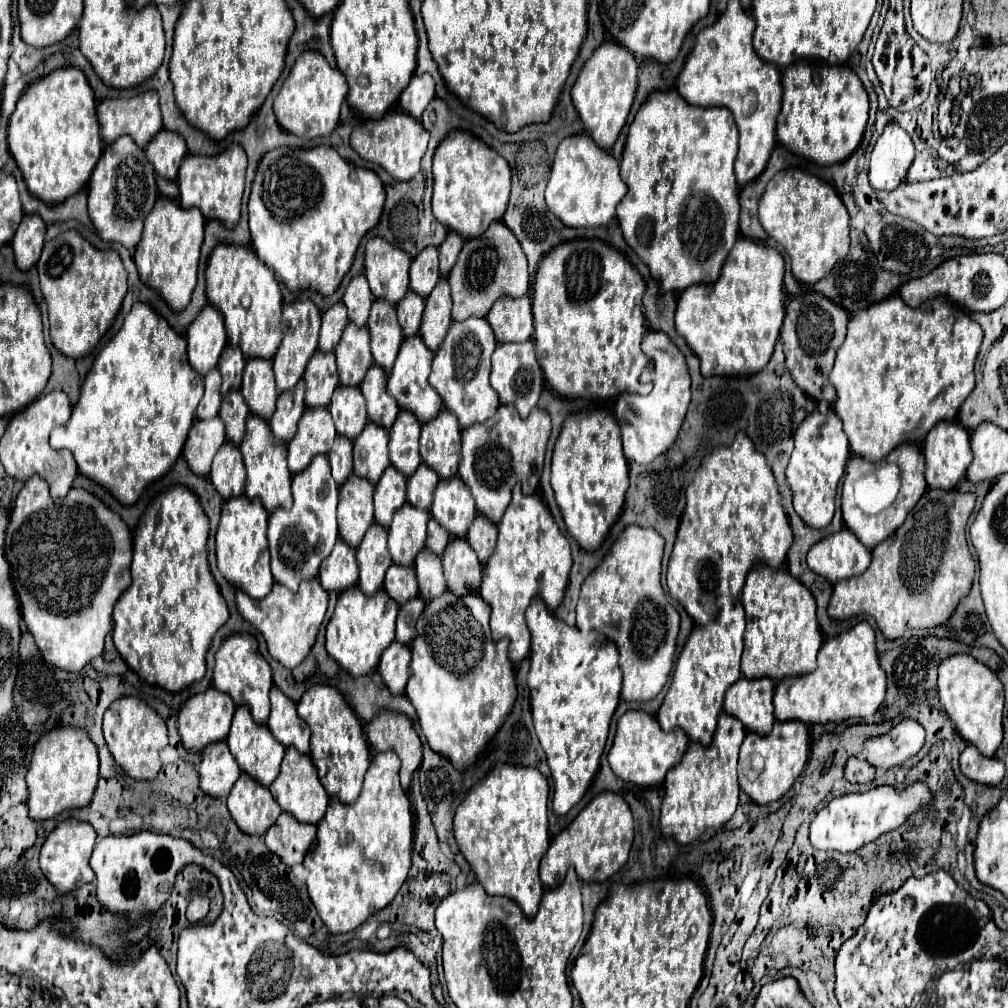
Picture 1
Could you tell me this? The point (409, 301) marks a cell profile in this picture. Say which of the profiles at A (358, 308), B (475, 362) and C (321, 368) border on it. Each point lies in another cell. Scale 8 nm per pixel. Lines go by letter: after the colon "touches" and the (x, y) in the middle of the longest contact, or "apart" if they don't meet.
A: apart
B: apart
C: apart

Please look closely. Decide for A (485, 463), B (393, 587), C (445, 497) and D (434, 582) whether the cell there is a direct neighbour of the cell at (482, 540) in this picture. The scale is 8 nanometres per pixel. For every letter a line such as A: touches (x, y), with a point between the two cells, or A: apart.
A: touches (486, 518)
B: apart
C: touches (470, 525)
D: apart

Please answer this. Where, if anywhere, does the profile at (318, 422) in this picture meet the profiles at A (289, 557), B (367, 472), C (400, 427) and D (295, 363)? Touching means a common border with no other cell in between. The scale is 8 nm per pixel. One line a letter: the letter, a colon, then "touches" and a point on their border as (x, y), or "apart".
A: touches (309, 463)
B: apart
C: apart
D: apart

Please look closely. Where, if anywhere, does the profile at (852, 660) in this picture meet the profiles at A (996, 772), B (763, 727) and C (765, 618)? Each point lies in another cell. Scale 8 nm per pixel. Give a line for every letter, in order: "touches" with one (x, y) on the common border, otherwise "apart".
A: apart
B: touches (772, 701)
C: touches (805, 673)

